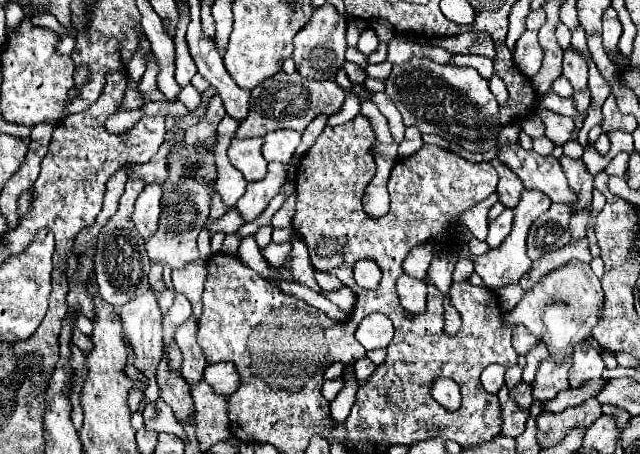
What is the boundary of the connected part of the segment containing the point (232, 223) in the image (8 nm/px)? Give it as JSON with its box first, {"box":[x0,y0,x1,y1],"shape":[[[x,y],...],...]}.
{"box":[207,209,245,235],"shape":[[[229,209],[223,217],[219,217],[219,219],[213,219],[213,221],[207,221],[207,231],[209,231],[209,235],[215,235],[215,233],[235,233],[241,225],[243,225],[245,221],[241,219],[241,215],[239,215],[239,211],[237,209]]]}

